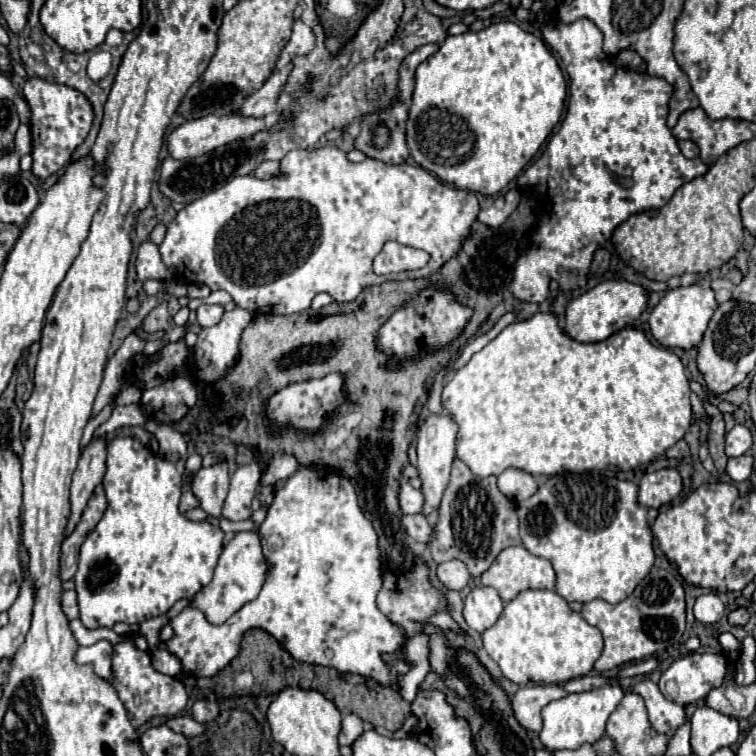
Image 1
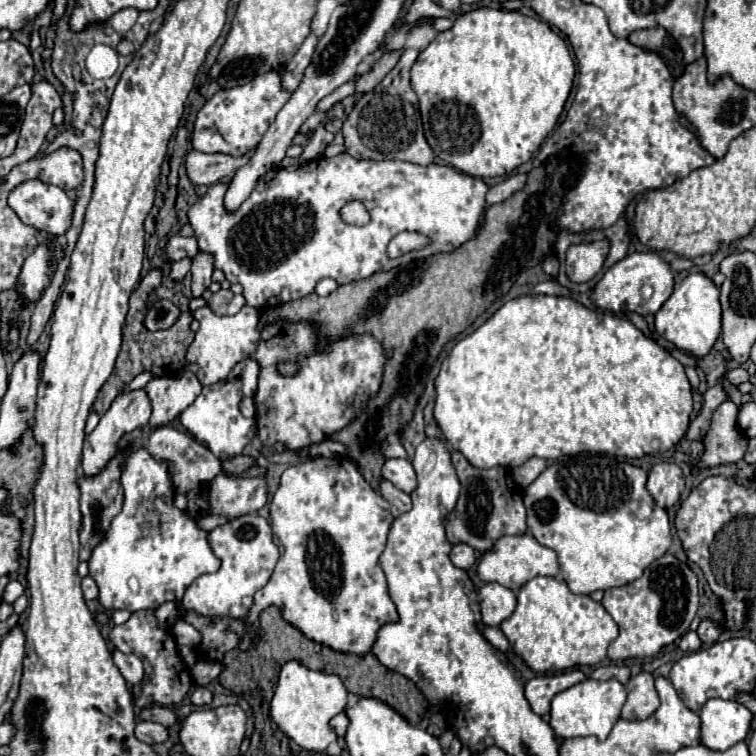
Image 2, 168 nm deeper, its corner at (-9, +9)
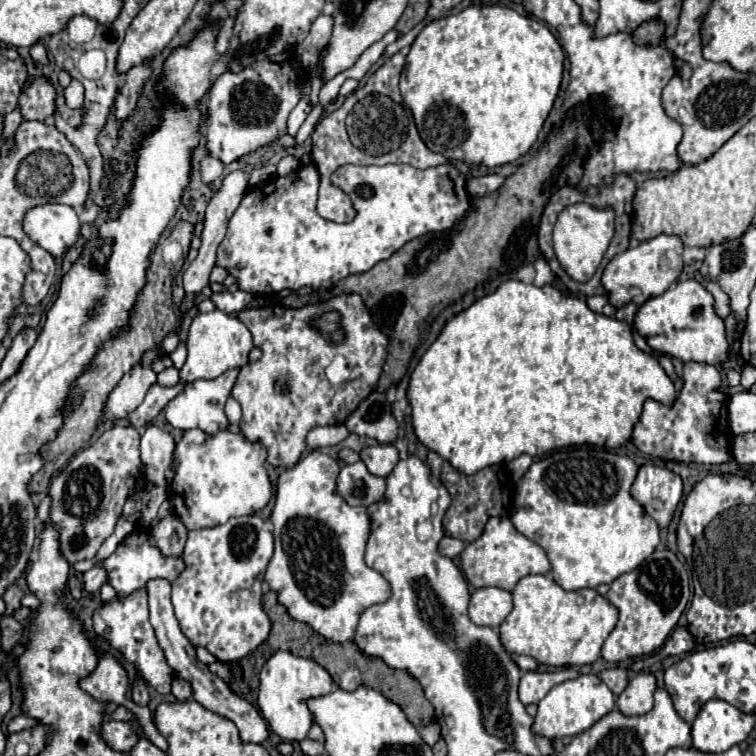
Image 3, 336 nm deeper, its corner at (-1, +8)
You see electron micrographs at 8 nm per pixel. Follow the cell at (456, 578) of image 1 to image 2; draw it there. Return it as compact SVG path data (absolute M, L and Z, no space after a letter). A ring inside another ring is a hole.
M457 543L457 545L453 545L449 557L451 557L451 563L455 567L469 569L475 563L475 549L469 547L469 545L465 545L465 543Z

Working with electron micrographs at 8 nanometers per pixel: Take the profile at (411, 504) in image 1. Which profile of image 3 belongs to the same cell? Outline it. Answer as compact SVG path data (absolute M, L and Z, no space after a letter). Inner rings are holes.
M377 444L377 446L363 448L361 460L365 462L365 466L371 474L387 478L393 472L395 464L399 462L399 452L393 444Z

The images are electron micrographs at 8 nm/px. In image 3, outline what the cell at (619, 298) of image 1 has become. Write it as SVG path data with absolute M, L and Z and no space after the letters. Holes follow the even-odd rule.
M661 234L653 240L641 242L637 248L627 248L625 252L611 258L601 276L601 286L605 288L605 296L609 304L615 308L621 308L629 302L641 306L647 300L663 294L679 278L683 270L681 252L683 252L683 242L679 236Z

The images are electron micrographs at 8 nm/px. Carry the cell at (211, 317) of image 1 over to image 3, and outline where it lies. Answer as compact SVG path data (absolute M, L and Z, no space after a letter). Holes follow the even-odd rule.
M213 292L211 294L211 302L215 304L217 310L225 312L225 314L233 314L233 312L239 312L247 302L251 302L253 296L247 294L247 292Z

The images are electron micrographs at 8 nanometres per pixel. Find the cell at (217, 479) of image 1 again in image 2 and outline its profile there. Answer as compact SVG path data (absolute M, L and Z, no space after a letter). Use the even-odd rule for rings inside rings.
M245 359L237 363L227 381L219 381L215 385L203 387L199 397L179 415L181 425L191 433L197 441L205 441L209 451L221 459L239 455L243 447L255 437L255 421L245 419L239 411L239 401L243 393L253 393L257 387L259 365L253 359Z

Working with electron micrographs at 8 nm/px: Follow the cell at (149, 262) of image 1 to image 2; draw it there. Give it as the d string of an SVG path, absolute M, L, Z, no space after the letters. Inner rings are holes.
M181 235L173 237L165 249L165 257L169 261L177 261L181 257L195 257L197 253L199 253L197 239L195 237L181 237Z

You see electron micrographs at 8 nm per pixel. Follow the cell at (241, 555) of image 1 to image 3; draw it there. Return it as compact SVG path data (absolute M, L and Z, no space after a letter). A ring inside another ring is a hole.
M255 514L189 532L183 550L187 570L173 582L171 602L191 644L207 648L221 662L233 662L267 640L271 622L261 608L261 586L271 556L273 536Z

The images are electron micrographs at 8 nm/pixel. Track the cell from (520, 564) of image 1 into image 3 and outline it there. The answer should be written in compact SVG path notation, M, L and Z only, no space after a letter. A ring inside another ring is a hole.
M489 518L481 538L467 544L461 552L461 570L475 588L497 586L503 590L513 590L513 586L527 574L549 574L551 564L545 550L517 532L509 518Z

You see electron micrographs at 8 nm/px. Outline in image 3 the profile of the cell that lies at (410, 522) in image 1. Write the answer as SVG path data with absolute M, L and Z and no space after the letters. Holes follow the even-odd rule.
M361 460L343 466L337 478L337 492L351 506L371 506L385 500L385 488L385 480L373 476Z

